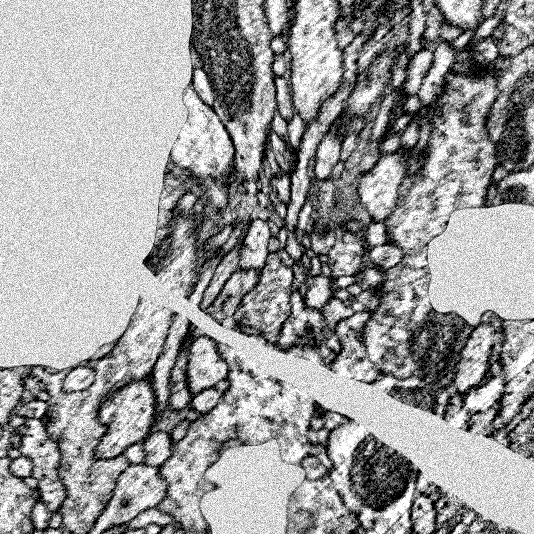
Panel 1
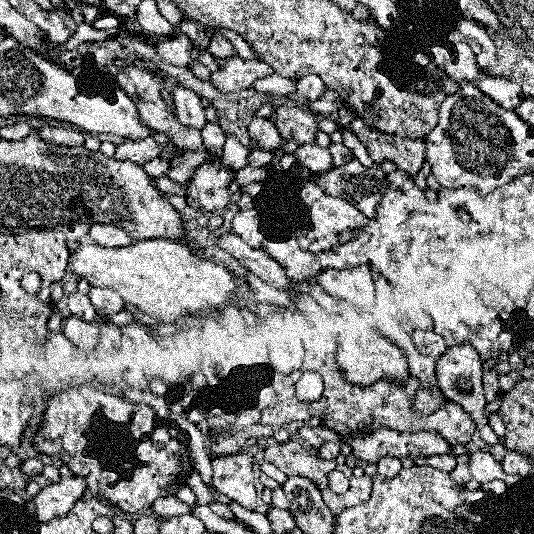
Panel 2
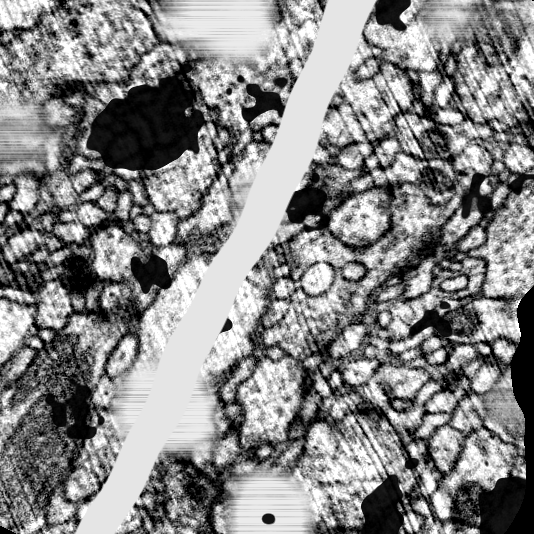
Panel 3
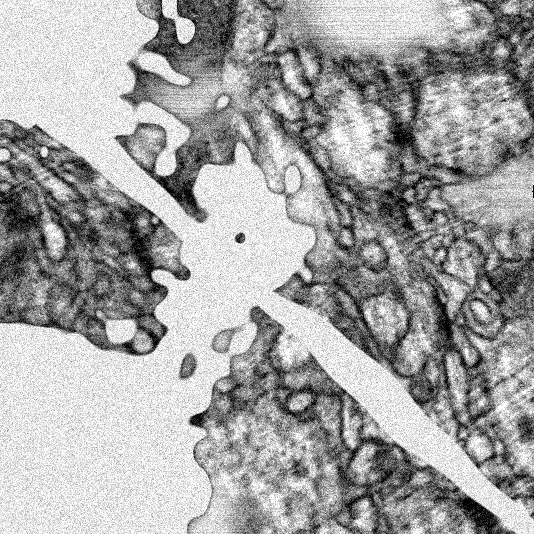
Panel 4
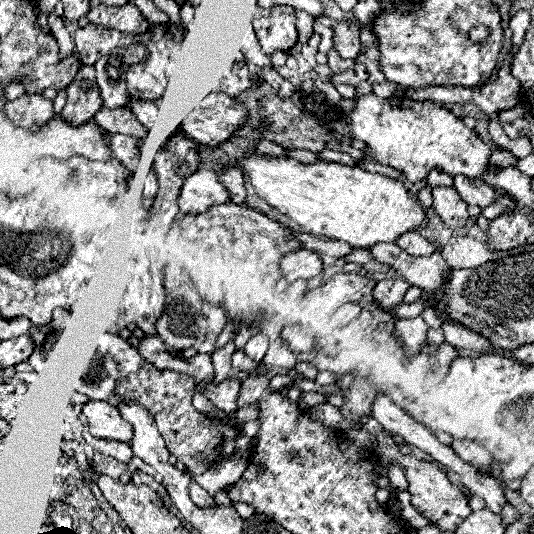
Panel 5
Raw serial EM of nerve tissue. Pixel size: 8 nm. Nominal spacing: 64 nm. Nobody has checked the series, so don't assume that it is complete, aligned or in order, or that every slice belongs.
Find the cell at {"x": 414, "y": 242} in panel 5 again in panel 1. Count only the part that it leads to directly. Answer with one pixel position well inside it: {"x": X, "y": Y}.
{"x": 204, "y": 88}

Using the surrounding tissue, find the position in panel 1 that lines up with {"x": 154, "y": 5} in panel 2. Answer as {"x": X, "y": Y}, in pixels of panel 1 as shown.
{"x": 434, "y": 64}

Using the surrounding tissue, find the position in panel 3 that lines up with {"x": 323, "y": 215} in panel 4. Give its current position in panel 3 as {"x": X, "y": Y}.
{"x": 260, "y": 305}

